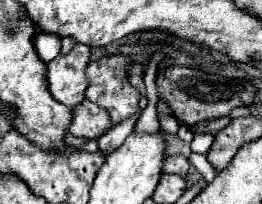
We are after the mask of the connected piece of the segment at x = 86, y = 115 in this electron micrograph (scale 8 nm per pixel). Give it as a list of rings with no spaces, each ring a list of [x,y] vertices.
[[[84,99],[84,103],[80,103],[80,107],[72,109],[70,133],[74,137],[84,137],[84,139],[92,141],[92,139],[98,139],[100,135],[104,135],[108,129],[112,129],[108,111],[90,103],[88,99]]]

